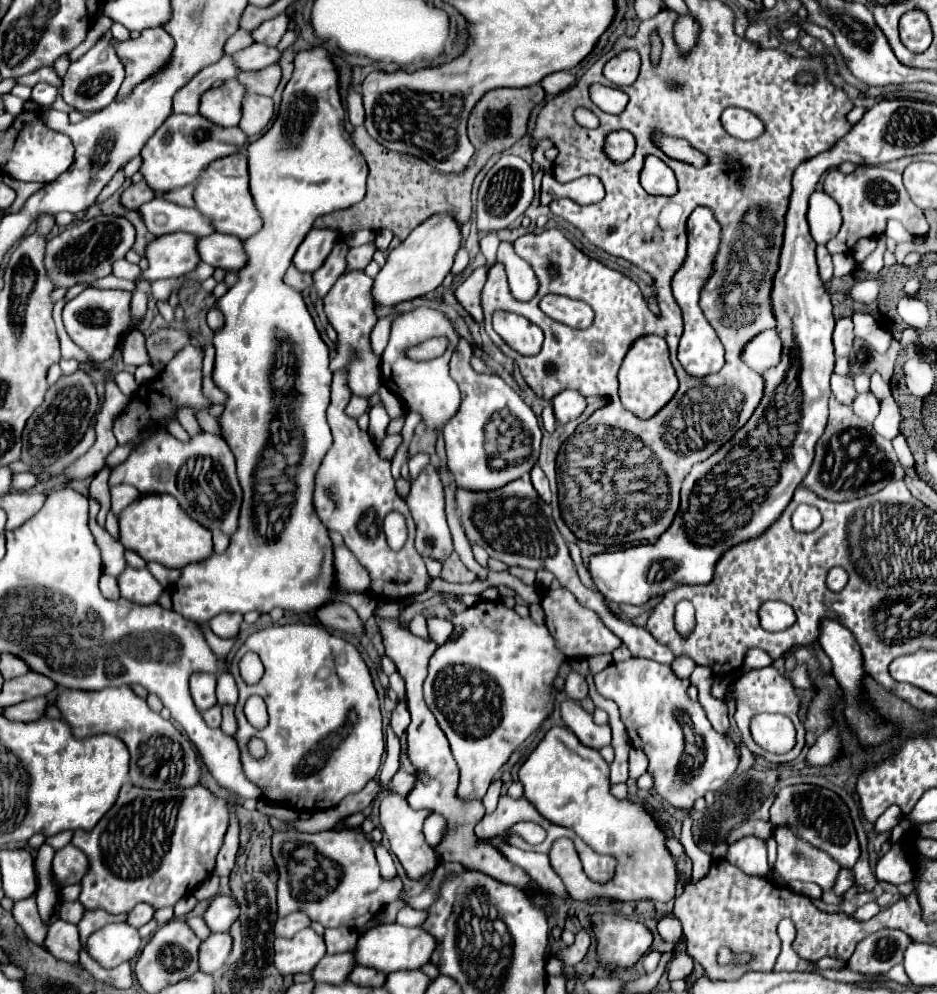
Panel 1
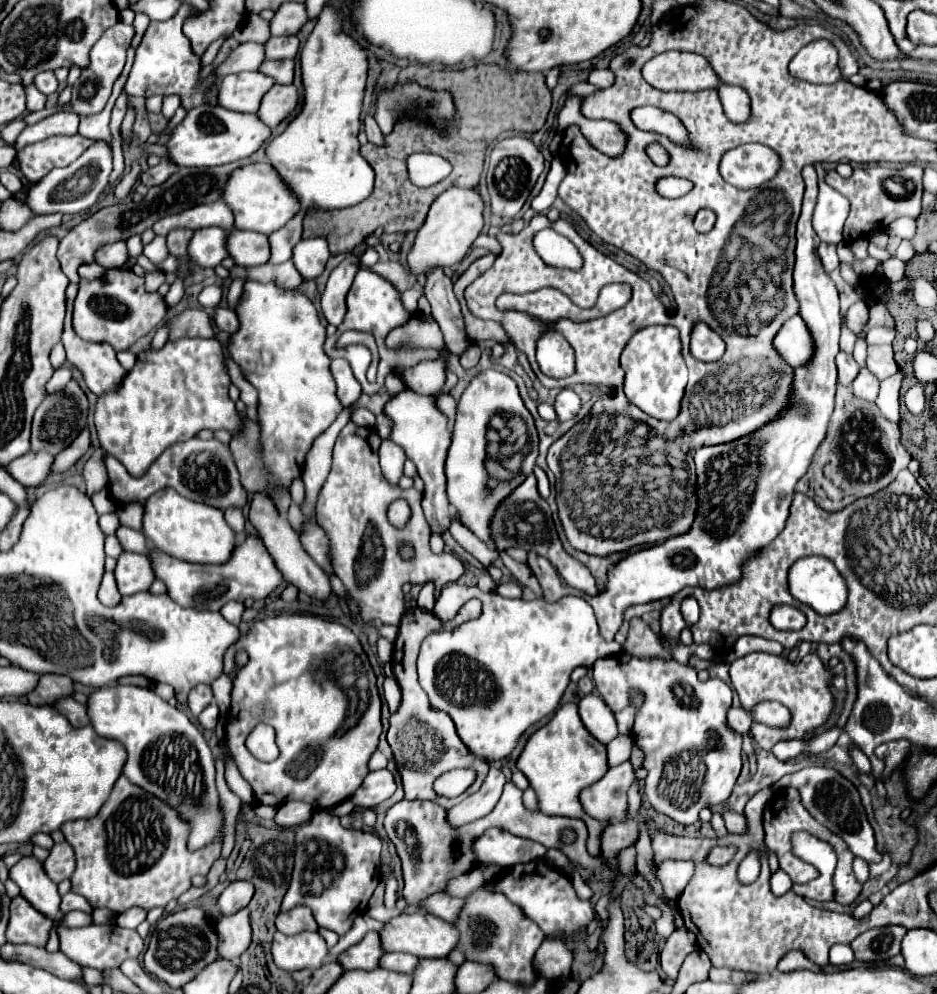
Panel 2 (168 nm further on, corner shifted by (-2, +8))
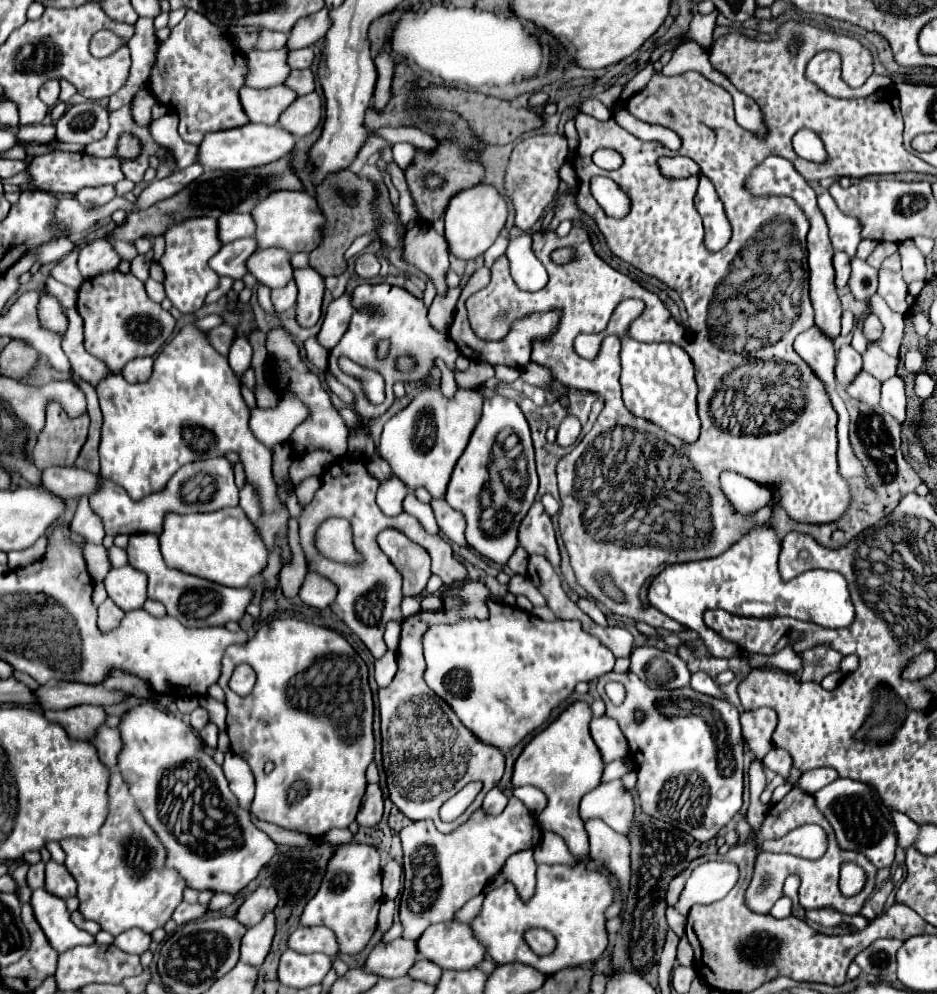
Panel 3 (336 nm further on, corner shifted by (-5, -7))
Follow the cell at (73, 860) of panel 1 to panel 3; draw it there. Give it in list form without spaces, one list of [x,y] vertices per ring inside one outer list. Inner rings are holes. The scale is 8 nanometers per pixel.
[[[49,860],[47,870],[45,870],[45,890],[65,900],[77,894],[77,882],[73,880],[73,876],[67,872],[65,866]]]

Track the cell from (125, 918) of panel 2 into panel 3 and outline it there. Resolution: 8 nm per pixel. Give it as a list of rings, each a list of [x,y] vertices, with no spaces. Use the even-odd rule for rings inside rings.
[[[131,928],[131,930],[127,930],[115,938],[115,946],[119,946],[123,952],[137,954],[137,956],[147,952],[149,944],[151,944],[151,936],[139,928]]]

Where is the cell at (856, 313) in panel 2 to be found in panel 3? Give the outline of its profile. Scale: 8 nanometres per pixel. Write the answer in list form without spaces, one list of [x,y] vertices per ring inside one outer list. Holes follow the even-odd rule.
[[[871,314],[871,316],[865,320],[863,332],[865,332],[865,336],[867,336],[869,342],[879,340],[879,338],[881,338],[881,332],[883,332],[883,324],[881,324],[881,320],[879,320],[875,314]]]

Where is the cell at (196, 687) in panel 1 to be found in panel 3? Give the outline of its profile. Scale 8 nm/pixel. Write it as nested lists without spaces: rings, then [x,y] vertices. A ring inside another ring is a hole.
[[[195,708],[193,712],[191,712],[191,716],[189,716],[189,722],[191,722],[191,726],[199,732],[207,722],[209,722],[209,716],[207,716],[207,710],[205,708]]]

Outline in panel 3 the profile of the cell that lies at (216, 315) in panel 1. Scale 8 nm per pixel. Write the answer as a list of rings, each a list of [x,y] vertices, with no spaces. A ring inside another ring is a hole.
[[[239,336],[229,352],[229,364],[231,364],[233,372],[237,374],[237,378],[241,378],[243,372],[251,366],[251,358],[253,358],[253,348],[251,348],[249,340],[245,336]]]

